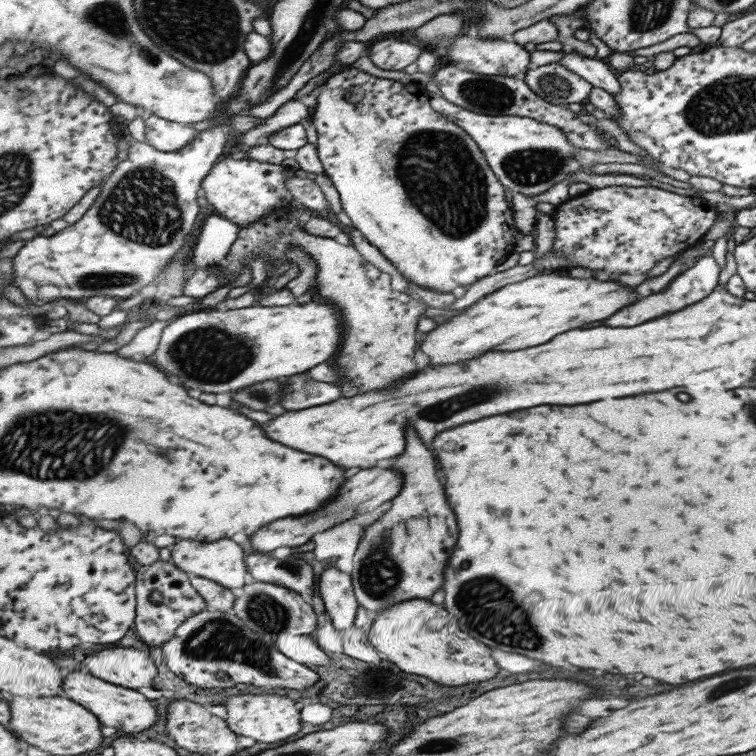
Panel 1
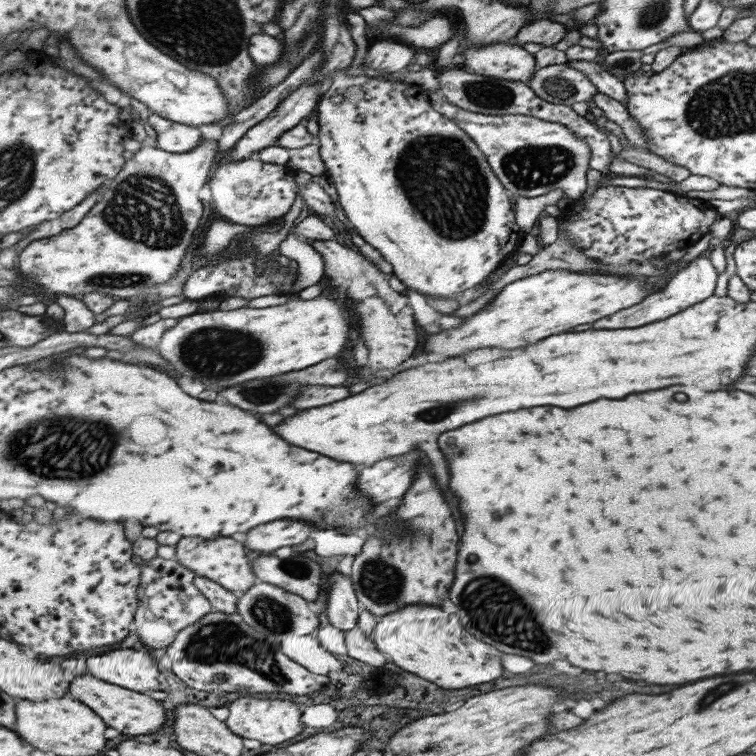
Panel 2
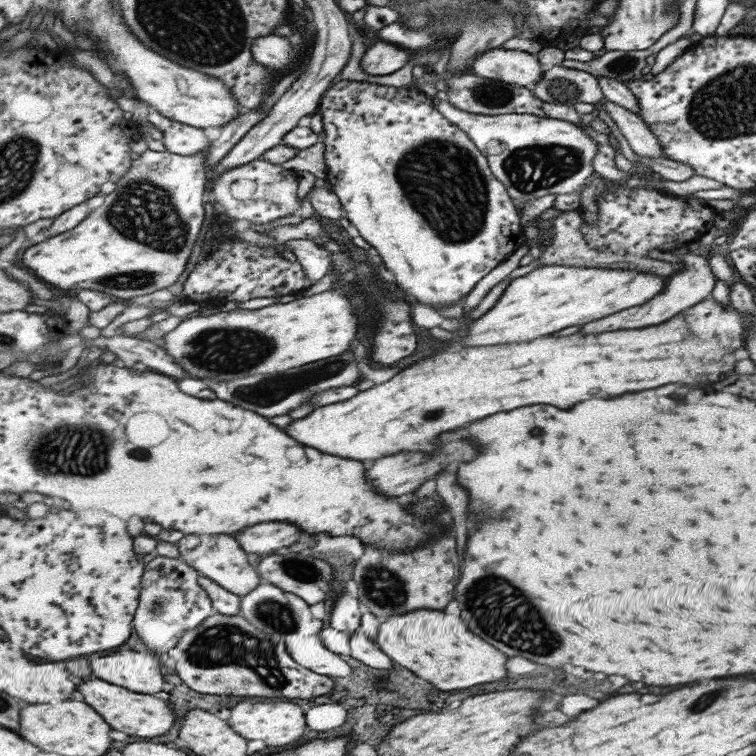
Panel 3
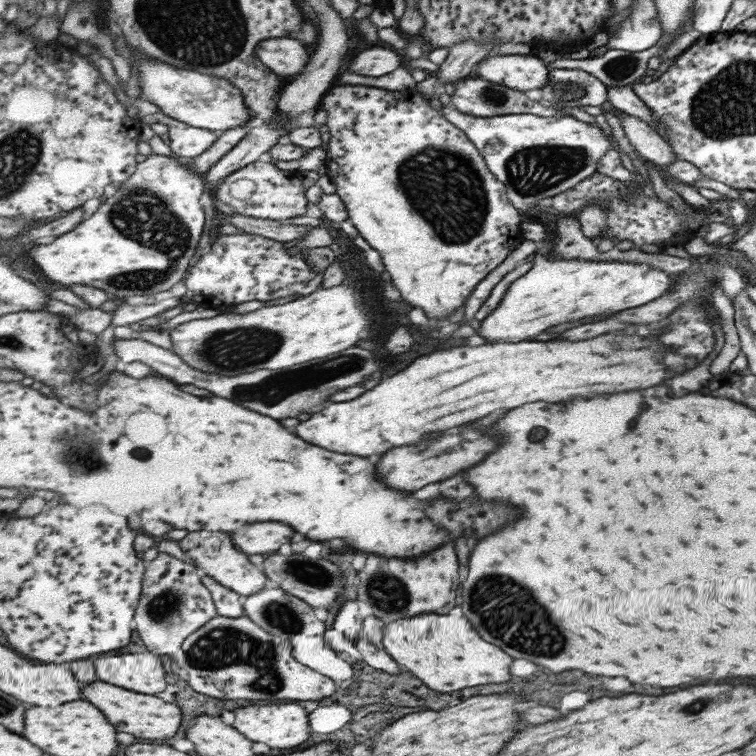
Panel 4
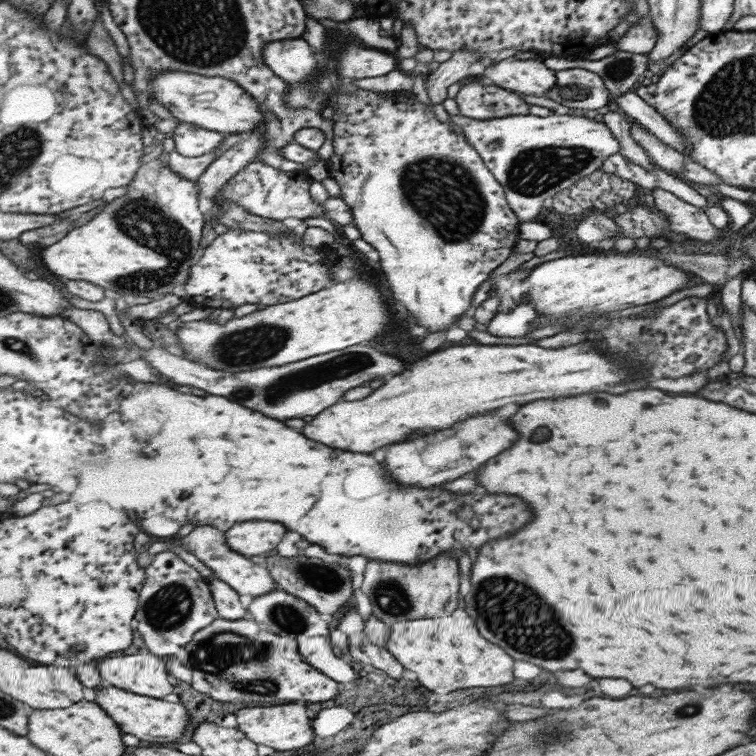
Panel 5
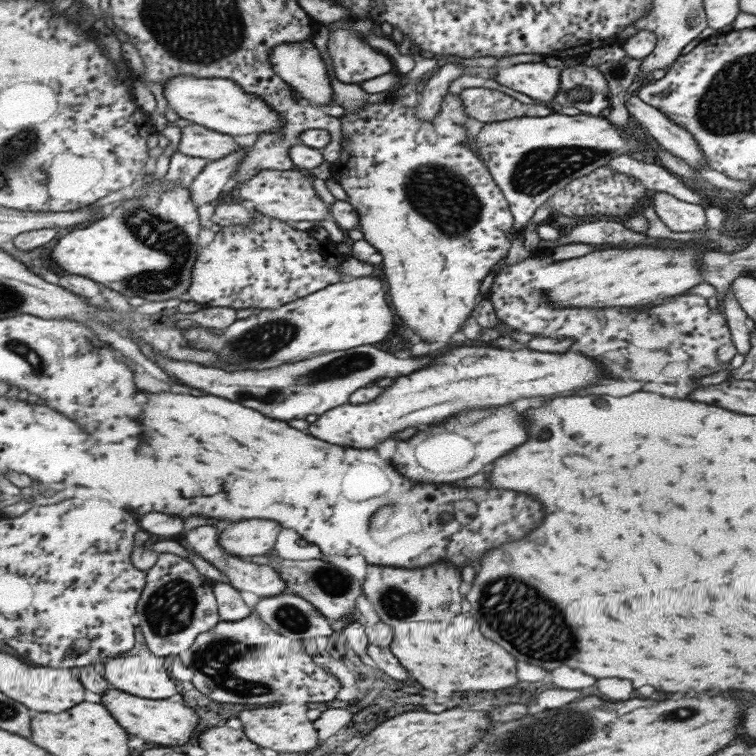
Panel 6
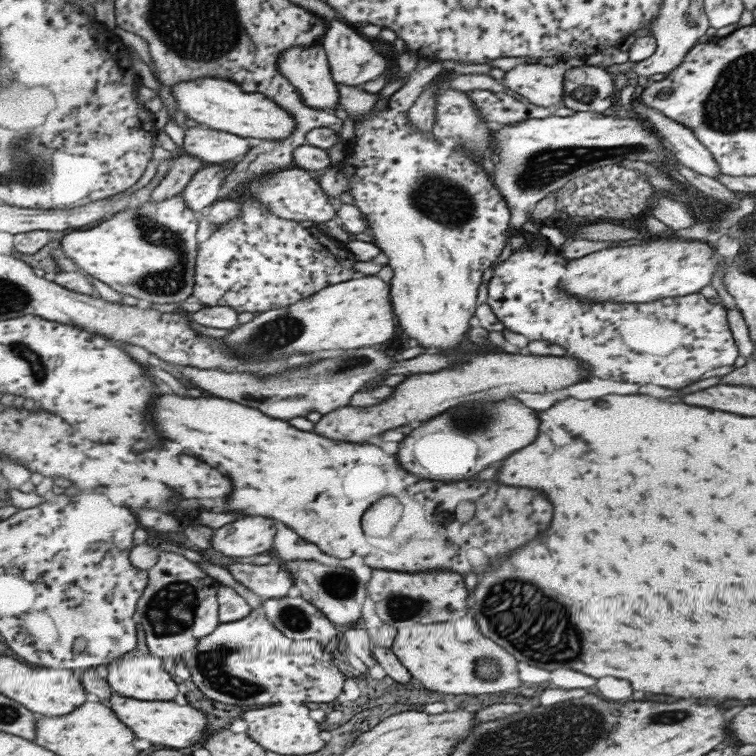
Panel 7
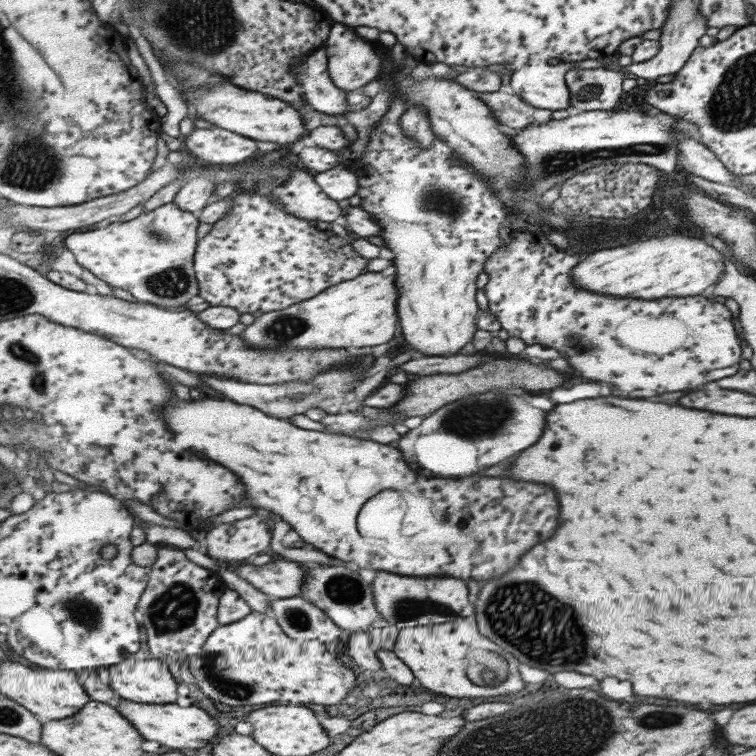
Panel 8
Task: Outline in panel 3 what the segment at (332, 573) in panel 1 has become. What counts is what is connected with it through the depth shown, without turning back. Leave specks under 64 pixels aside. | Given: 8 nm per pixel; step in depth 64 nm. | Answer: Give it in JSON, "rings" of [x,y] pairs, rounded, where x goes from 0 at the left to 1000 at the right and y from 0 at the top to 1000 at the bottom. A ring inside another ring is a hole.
{"rings":[[[459,780],[454,786],[448,786],[440,798],[438,813],[431,824],[443,833],[464,839],[476,825],[476,816],[479,815],[479,800],[474,794],[466,791]]]}

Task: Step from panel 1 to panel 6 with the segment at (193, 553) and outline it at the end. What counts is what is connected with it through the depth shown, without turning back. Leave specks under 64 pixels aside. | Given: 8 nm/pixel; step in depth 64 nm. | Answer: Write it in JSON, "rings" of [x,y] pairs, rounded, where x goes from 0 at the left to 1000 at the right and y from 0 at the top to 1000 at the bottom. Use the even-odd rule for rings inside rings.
{"rings":[[[259,696],[247,701],[247,705],[242,709],[242,717],[247,717],[247,728],[255,728],[259,734],[290,753],[296,765],[300,765],[302,771],[316,783],[331,783],[347,791],[377,783],[377,770],[369,763],[369,758],[364,758],[364,753],[360,753],[354,746],[340,747],[332,742],[321,742],[316,735],[306,735],[306,733],[295,730],[295,725],[287,717],[287,701],[279,698],[279,696]]]}

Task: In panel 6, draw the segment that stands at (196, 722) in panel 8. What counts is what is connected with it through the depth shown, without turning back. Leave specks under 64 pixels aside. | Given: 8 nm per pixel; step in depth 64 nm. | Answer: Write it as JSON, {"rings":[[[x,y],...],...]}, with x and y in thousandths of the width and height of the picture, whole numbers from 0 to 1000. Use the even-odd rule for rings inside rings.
{"rings":[[[147,910],[132,919],[131,929],[157,955],[157,960],[163,960],[171,971],[176,971],[181,976],[189,976],[194,981],[202,981],[202,984],[239,987],[239,984],[250,981],[250,976],[255,976],[255,971],[261,968],[263,947],[255,938],[243,934],[242,930],[228,929],[222,925],[197,926],[184,923]]]}

